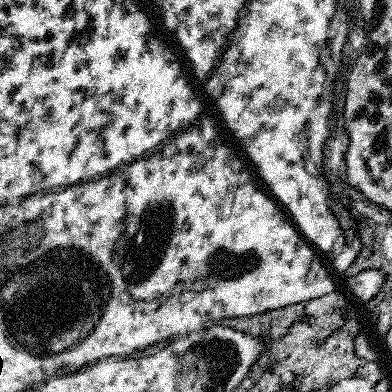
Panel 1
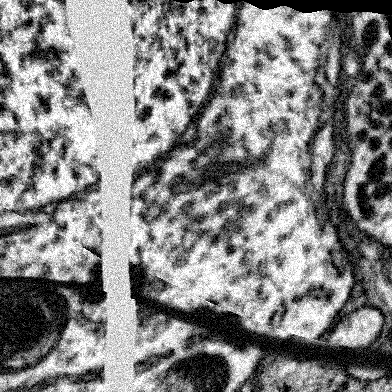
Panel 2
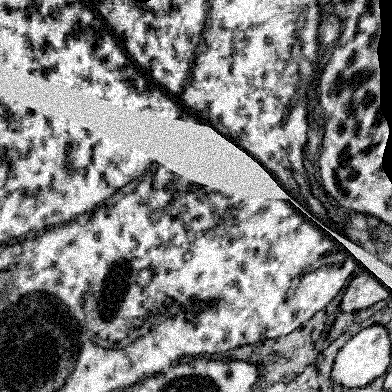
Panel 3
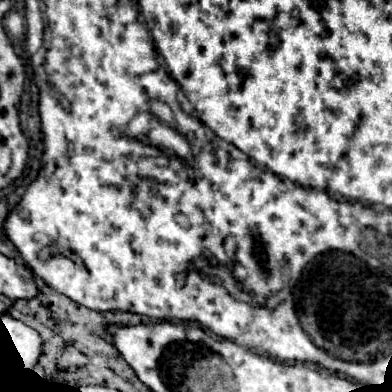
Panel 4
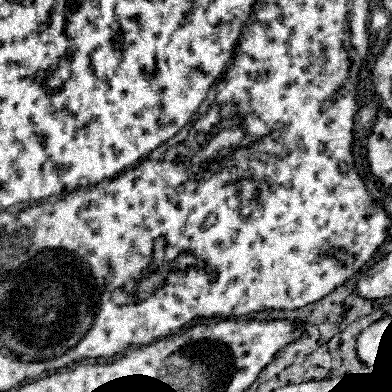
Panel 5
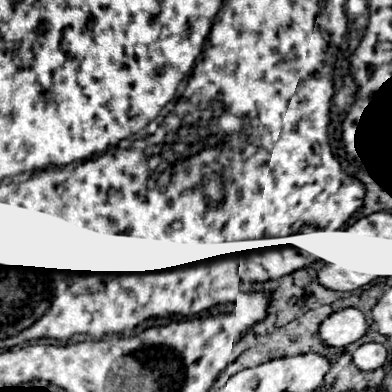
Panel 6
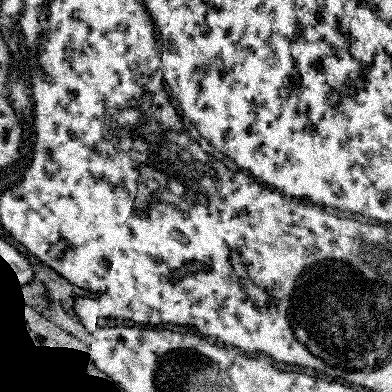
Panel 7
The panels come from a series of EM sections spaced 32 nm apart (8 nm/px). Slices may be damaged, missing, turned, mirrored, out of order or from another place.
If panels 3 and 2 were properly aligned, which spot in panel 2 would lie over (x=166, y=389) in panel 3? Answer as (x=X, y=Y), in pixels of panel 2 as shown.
(x=173, y=369)

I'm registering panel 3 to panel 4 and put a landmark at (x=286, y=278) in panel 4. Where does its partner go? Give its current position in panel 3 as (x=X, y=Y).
(x=88, y=316)

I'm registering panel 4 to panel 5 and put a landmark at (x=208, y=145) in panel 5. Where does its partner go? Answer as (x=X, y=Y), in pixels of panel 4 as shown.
(x=183, y=145)

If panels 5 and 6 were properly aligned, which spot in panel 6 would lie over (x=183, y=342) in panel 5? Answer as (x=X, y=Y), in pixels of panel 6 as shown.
(x=135, y=346)

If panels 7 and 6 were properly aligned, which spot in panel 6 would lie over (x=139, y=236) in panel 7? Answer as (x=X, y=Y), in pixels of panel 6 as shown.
(x=214, y=232)

